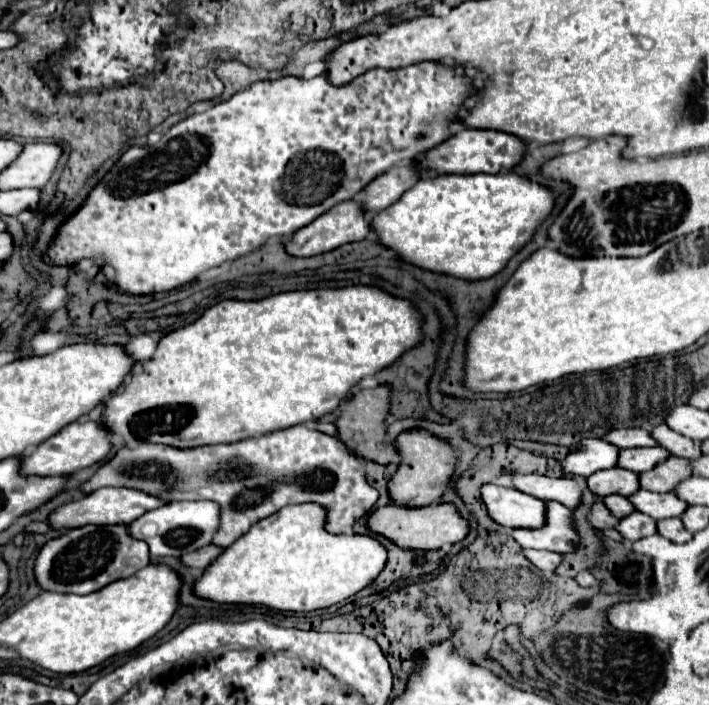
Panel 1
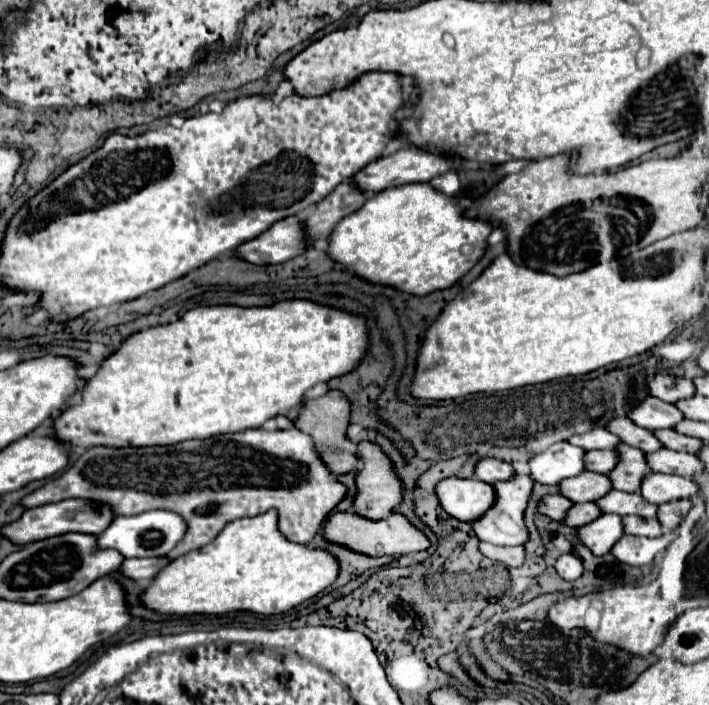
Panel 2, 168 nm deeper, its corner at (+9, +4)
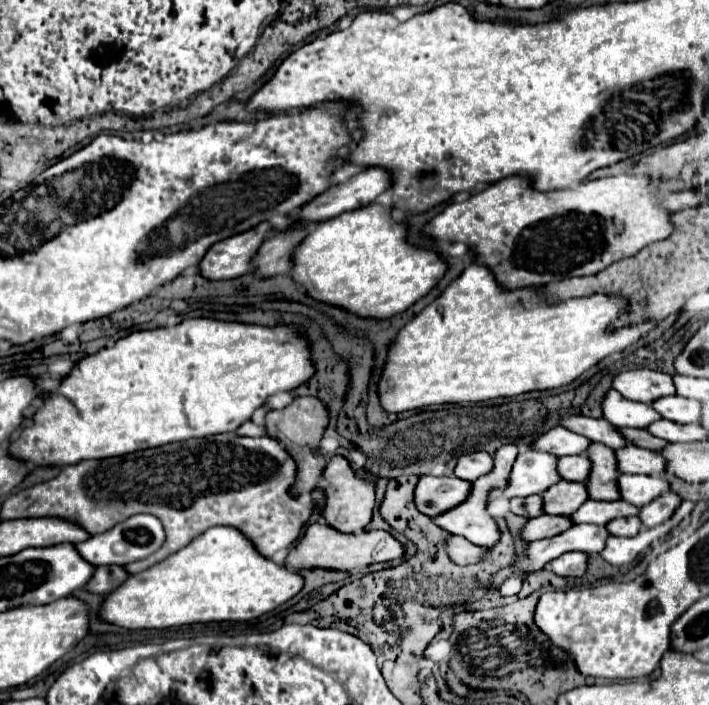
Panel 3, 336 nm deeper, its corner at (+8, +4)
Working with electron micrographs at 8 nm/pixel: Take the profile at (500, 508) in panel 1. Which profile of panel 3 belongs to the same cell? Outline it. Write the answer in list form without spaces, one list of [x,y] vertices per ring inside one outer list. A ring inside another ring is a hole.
[[[422,476],[414,490],[414,500],[418,510],[422,510],[428,516],[438,516],[454,506],[458,502],[466,500],[466,494],[470,492],[470,482],[446,476],[446,478],[436,478],[436,476]]]

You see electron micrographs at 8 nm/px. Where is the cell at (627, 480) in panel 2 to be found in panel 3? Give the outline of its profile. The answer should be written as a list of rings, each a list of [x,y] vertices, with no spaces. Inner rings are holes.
[[[594,442],[588,448],[588,456],[592,460],[592,472],[588,478],[590,498],[618,500],[618,462],[614,462],[614,450]]]

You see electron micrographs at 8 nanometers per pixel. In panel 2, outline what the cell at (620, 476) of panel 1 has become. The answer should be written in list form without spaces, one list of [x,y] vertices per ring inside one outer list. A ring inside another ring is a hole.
[[[589,470],[559,482],[559,494],[569,498],[573,504],[577,504],[577,502],[597,502],[609,490],[611,490],[609,478],[605,474],[593,474]]]

